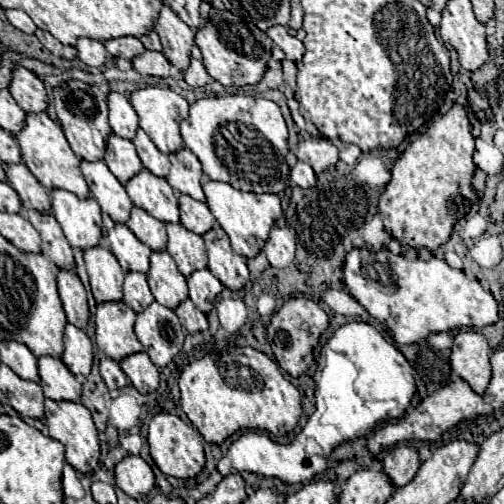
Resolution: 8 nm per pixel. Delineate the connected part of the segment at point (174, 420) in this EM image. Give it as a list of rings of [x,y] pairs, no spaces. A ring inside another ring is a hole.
[[[171,413],[155,415],[151,419],[151,423],[149,423],[147,441],[149,441],[149,449],[151,449],[151,457],[153,457],[155,465],[165,475],[195,477],[203,469],[203,465],[205,465],[203,447],[201,447],[201,441],[199,441],[195,429],[189,427],[187,423],[183,423],[177,415],[171,415]]]

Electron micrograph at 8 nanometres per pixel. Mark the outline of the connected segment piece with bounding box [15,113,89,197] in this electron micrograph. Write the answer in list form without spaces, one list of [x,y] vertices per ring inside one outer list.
[[[27,113],[25,117],[25,125],[21,127],[21,131],[15,135],[19,149],[21,149],[21,157],[23,163],[31,169],[31,173],[39,179],[39,183],[47,189],[67,189],[71,193],[75,193],[77,197],[87,197],[89,195],[89,187],[83,179],[83,173],[79,169],[79,159],[77,155],[71,151],[63,129],[57,121],[53,121],[47,113]]]

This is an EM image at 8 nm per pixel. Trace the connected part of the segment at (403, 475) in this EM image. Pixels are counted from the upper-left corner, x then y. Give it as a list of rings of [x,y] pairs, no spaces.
[[[397,445],[389,449],[383,457],[383,471],[391,477],[391,481],[397,487],[407,485],[415,477],[419,467],[421,467],[419,453],[411,445]]]

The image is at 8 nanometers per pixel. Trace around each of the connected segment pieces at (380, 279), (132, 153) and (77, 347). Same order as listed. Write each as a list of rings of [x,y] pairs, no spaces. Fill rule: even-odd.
[[[353,249],[347,253],[345,257],[345,263],[343,263],[343,283],[347,287],[347,291],[379,321],[385,325],[387,333],[397,341],[397,343],[417,343],[419,339],[425,339],[429,333],[441,333],[441,331],[451,331],[451,329],[457,329],[457,327],[483,327],[483,325],[491,325],[497,321],[497,301],[495,297],[491,295],[491,291],[483,289],[481,283],[477,279],[469,279],[461,269],[453,269],[449,267],[443,259],[437,259],[437,257],[431,257],[427,261],[423,259],[405,259],[405,255],[395,255],[391,253],[389,249],[379,249],[379,251],[371,251],[371,249]]]
[[[111,133],[111,137],[107,139],[107,151],[103,161],[107,163],[107,167],[111,169],[111,173],[125,185],[133,175],[137,175],[143,165],[141,159],[137,157],[135,145],[133,141],[119,137],[115,133]]]
[[[71,323],[65,327],[65,353],[63,353],[61,359],[73,375],[87,377],[89,371],[91,371],[93,343],[85,335],[83,329],[79,329]]]

